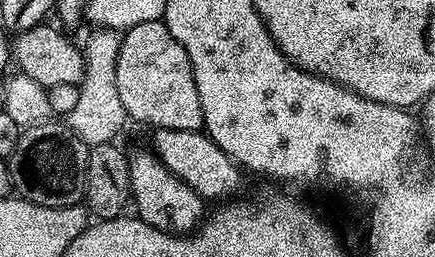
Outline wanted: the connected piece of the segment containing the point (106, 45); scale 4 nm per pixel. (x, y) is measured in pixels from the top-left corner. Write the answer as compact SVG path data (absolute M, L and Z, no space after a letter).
M97 28L89 38L86 49L87 62L83 83L79 86L79 96L73 110L65 117L71 132L77 134L88 147L112 143L127 122L128 114L121 101L116 84L116 60L120 48L120 35L111 29Z

